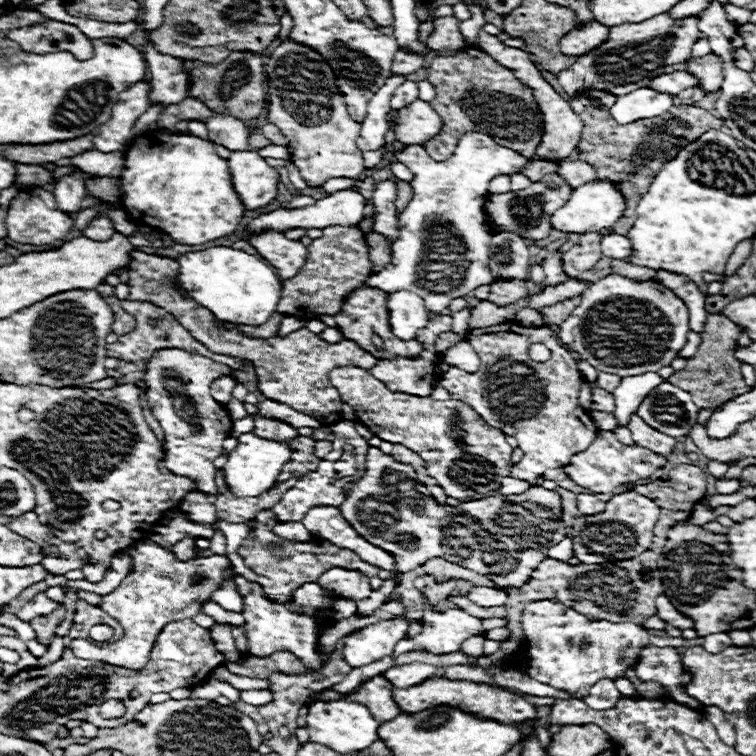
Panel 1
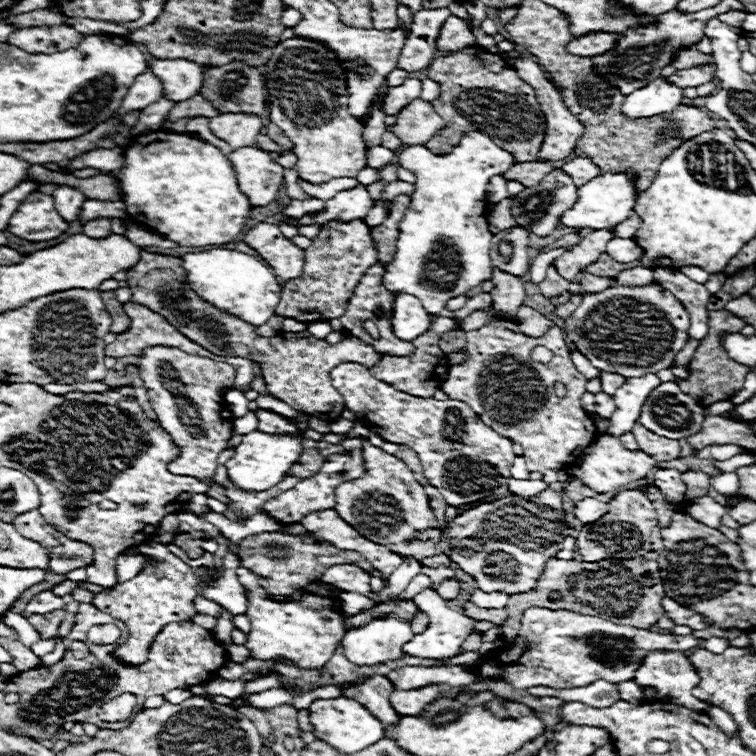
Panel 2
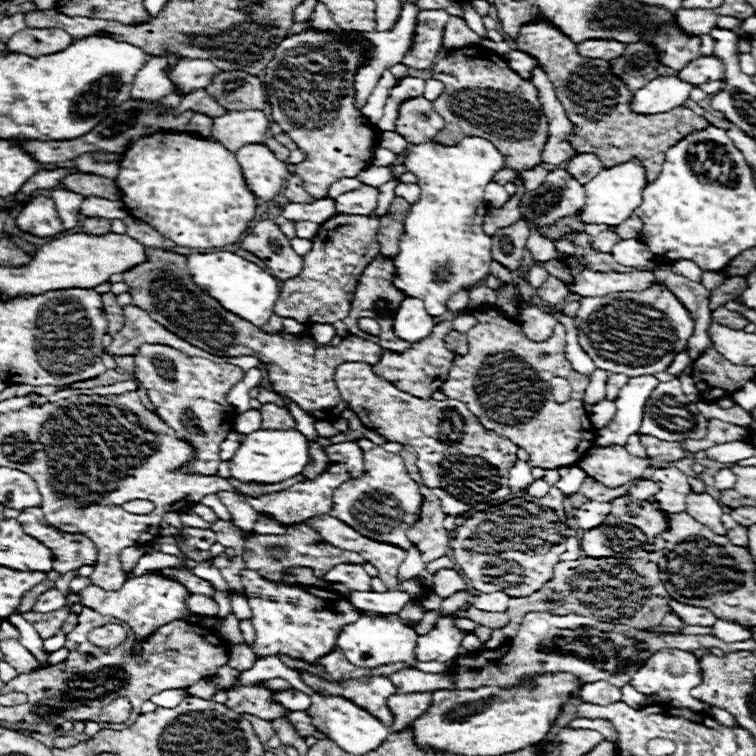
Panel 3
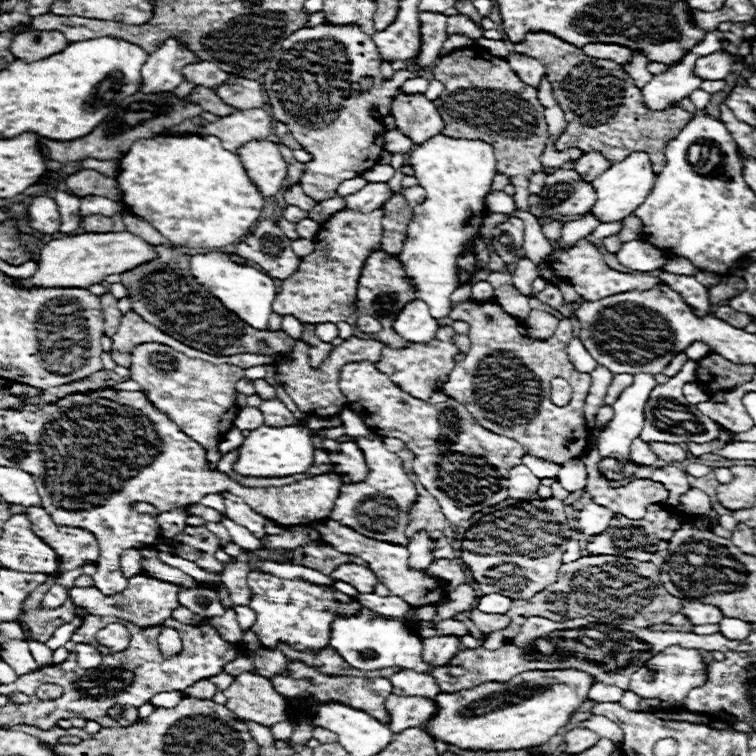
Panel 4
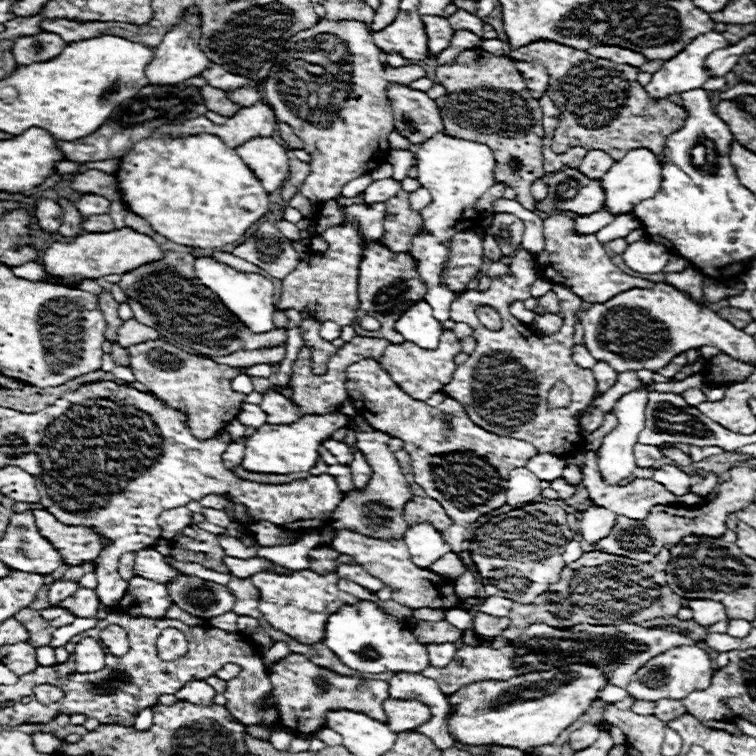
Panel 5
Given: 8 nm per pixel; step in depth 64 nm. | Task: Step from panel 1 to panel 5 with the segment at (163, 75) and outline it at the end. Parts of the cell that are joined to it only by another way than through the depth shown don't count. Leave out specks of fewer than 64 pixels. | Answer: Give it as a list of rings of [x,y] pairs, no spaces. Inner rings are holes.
[[[214,64],[210,70],[206,70],[202,74],[202,78],[206,78],[210,86],[216,86],[216,88],[222,88],[222,90],[236,90],[236,88],[242,88],[242,86],[262,86],[262,82],[254,82],[254,80],[248,80],[240,74],[232,74],[218,64]]]

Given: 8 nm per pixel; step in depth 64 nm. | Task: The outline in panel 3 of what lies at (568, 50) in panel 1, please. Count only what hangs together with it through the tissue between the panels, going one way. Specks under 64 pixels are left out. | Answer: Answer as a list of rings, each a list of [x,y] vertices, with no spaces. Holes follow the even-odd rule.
[[[582,42],[578,44],[578,54],[586,58],[600,58],[600,60],[618,60],[626,52],[624,44],[616,42]]]

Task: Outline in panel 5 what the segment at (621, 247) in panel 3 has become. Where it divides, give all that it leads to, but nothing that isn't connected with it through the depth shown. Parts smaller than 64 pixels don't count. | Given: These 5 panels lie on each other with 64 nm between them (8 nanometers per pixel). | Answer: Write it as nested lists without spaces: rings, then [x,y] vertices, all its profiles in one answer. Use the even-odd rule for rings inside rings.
[[[636,242],[636,244],[628,244],[628,248],[624,250],[622,258],[624,264],[628,268],[632,268],[634,272],[640,274],[658,274],[664,270],[664,266],[670,260],[670,252],[666,246],[662,244],[654,244],[654,242]]]

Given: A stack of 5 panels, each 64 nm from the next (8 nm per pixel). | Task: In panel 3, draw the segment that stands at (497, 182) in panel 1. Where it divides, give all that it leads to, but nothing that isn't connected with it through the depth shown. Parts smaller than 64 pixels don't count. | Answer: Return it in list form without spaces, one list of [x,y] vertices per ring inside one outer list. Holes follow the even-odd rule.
[[[496,182],[488,184],[488,190],[486,190],[486,202],[488,202],[488,206],[502,208],[508,200],[510,200],[510,194],[504,190],[504,186],[500,186]]]

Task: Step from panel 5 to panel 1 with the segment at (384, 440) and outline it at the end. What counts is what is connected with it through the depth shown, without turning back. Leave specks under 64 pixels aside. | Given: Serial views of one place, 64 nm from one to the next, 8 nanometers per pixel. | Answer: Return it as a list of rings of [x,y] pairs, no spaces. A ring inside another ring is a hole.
[[[370,446],[366,454],[364,476],[354,484],[344,486],[346,498],[338,506],[344,518],[348,518],[352,528],[362,534],[362,538],[396,554],[396,568],[400,572],[410,572],[430,558],[444,558],[448,562],[474,570],[480,576],[486,576],[494,582],[496,590],[524,586],[538,564],[548,558],[548,550],[556,544],[556,532],[552,530],[560,530],[562,534],[566,532],[566,526],[560,518],[560,496],[540,486],[532,488],[526,494],[494,496],[484,500],[460,502],[456,508],[442,508],[434,502],[424,484],[408,476],[410,474],[406,464],[398,464],[392,456]],[[426,528],[444,532],[430,532],[430,536],[426,538]],[[542,530],[546,530],[546,536],[542,534]],[[442,534],[462,534],[460,544],[454,548],[446,546],[442,542]],[[462,548],[468,548],[464,550],[464,556],[460,552]]]

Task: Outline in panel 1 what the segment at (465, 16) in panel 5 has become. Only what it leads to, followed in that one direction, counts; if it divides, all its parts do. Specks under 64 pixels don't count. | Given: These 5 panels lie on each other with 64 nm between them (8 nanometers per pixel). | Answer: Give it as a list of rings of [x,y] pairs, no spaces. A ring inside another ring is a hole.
[[[448,16],[448,18],[440,18],[436,20],[436,28],[430,36],[430,42],[432,50],[460,50],[466,44],[462,32],[460,32],[460,20],[454,18],[454,16]]]

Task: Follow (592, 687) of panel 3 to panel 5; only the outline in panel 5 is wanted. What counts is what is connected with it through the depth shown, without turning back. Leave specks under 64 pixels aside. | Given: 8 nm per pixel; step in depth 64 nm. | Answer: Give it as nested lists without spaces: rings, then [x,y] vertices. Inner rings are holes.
[[[608,686],[608,688],[604,688],[604,690],[602,690],[600,700],[608,702],[608,704],[614,704],[614,702],[620,702],[620,700],[624,700],[624,698],[628,698],[628,696],[630,696],[630,694],[628,694],[626,690],[616,688],[616,686]]]

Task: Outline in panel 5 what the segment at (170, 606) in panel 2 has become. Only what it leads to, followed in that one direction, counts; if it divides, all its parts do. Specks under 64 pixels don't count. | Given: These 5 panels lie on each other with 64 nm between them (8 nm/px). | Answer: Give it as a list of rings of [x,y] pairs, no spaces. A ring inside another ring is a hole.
[[[134,576],[128,586],[128,594],[120,600],[120,610],[126,614],[162,618],[172,606],[168,588],[160,582]],[[80,588],[72,596],[68,596],[66,600],[62,600],[60,604],[56,604],[56,606],[70,610],[78,618],[90,618],[90,616],[96,614],[96,606],[98,604],[100,604],[100,600],[98,600],[98,596],[96,596],[94,590]]]

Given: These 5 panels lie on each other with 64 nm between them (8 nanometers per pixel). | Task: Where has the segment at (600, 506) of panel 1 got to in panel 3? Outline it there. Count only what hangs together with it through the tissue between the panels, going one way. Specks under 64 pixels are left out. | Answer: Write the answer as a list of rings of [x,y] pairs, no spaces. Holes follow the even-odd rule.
[[[590,500],[582,508],[574,508],[574,518],[578,520],[578,528],[592,530],[592,528],[598,528],[598,526],[604,524],[604,520],[610,514],[610,510],[612,510],[610,502]]]

